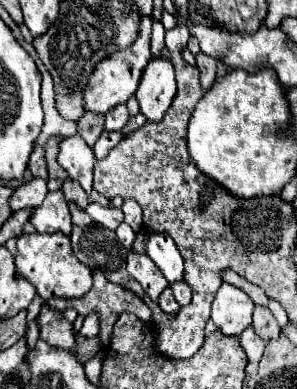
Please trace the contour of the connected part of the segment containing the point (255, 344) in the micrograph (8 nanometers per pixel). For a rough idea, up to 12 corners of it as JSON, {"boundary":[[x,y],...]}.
{"boundary":[[251,326],[239,338],[249,362],[259,362],[265,342]]}

